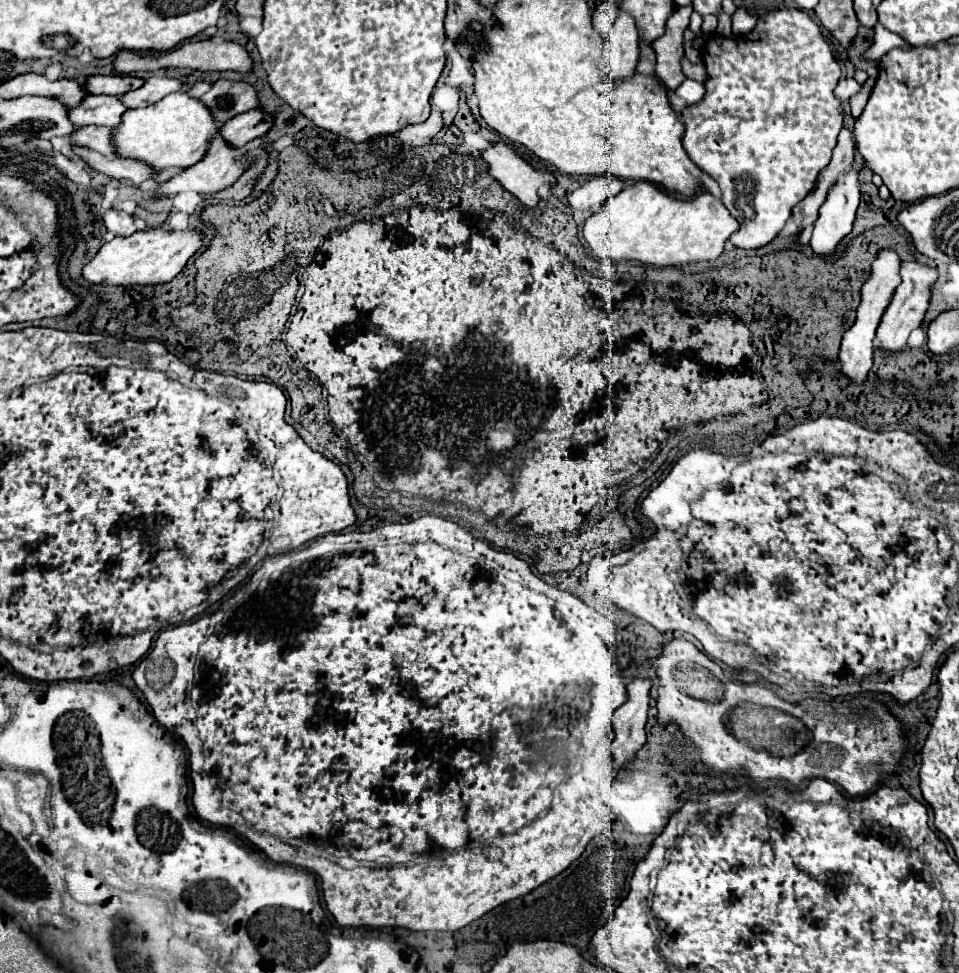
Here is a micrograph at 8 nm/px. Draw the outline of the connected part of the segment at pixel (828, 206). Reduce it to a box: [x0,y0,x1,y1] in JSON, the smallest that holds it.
[812,166,860,256]

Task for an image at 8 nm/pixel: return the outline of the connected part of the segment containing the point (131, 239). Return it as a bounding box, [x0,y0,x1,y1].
[84,226,204,286]

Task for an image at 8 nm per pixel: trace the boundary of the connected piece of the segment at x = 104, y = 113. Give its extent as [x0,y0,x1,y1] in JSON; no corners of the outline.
[70,96,126,126]

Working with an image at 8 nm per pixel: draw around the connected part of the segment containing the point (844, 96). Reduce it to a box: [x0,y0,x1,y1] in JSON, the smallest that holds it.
[834,78,860,104]

